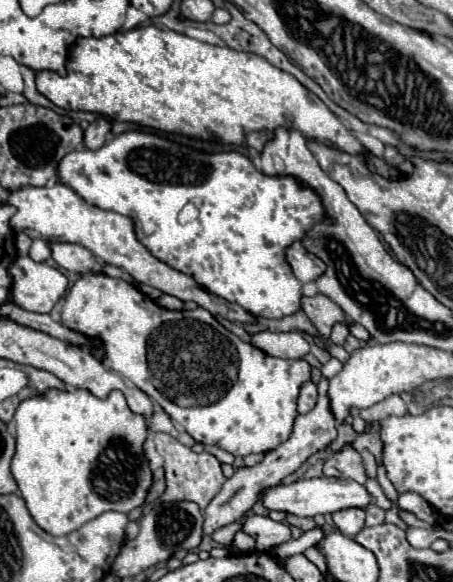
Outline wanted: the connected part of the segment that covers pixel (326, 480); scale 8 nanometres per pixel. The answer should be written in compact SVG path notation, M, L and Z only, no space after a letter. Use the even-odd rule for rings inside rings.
M316 477L316 479L300 479L290 485L266 487L260 495L260 503L268 511L284 511L296 517L314 517L334 513L346 507L366 507L370 503L370 495L364 485L352 479L334 479L334 477Z

